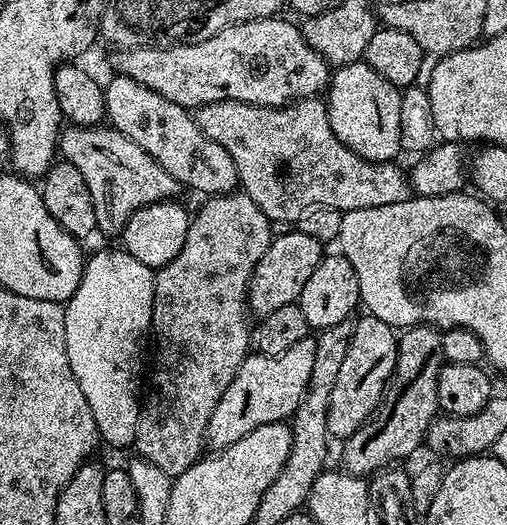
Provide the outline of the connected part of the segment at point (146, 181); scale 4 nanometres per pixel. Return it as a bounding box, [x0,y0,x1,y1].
[59,126,183,237]

